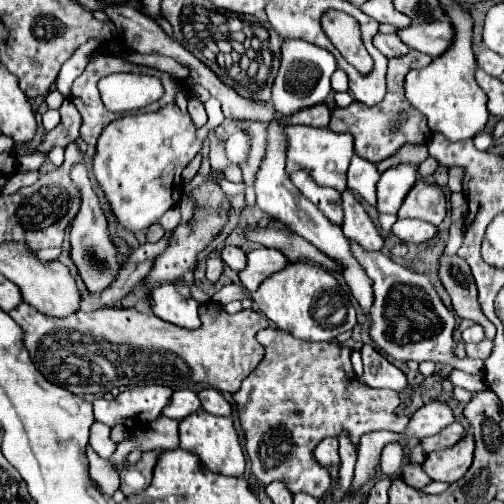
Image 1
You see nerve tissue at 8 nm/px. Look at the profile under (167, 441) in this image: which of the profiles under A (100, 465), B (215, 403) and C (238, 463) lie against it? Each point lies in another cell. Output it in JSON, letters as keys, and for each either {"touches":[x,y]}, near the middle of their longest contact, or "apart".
{"A":{"touches":[113,465]},"B":"apart","C":{"touches":[178,434]}}

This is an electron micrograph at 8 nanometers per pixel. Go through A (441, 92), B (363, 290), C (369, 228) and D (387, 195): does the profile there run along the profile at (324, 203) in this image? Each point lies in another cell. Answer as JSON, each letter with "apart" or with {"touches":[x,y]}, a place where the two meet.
{"A":"apart","B":{"touches":[312,202]},"C":{"touches":[341,209]},"D":"apart"}

